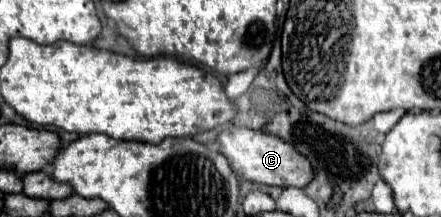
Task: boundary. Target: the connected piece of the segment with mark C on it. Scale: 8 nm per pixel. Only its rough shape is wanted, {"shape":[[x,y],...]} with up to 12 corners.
{"shape":[[222,130],[220,152],[246,180],[304,188],[314,168],[282,138]]}

